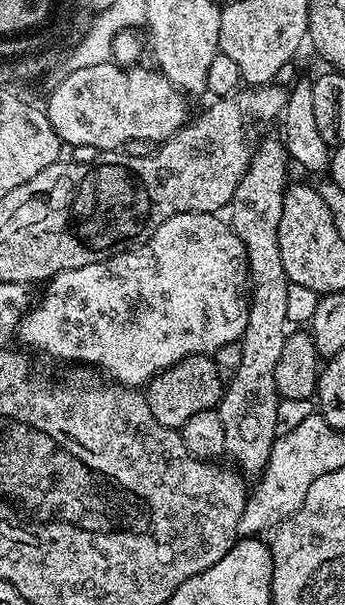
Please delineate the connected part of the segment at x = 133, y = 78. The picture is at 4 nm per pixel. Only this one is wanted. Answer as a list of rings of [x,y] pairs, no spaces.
[[[110,60],[93,67],[81,67],[66,74],[64,81],[51,93],[45,112],[53,131],[64,146],[80,145],[95,151],[119,151],[130,141],[155,141],[162,143],[174,137],[192,116],[187,106],[188,98],[158,68],[124,67]]]

